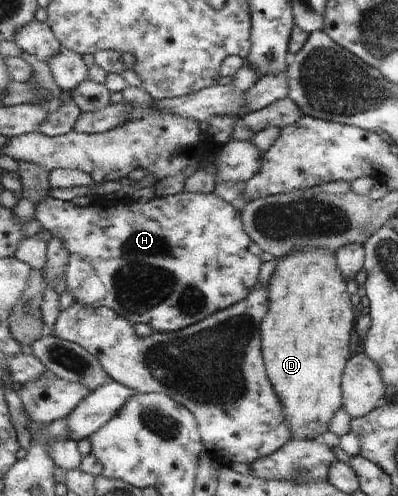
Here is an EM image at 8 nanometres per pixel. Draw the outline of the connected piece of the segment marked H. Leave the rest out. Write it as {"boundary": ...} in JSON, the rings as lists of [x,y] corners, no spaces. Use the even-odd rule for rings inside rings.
{"boundary":[[[180,192],[173,196],[154,197],[148,201],[116,202],[114,205],[94,205],[93,203],[85,207],[77,207],[74,203],[56,200],[48,196],[41,201],[35,212],[35,218],[43,228],[53,233],[54,238],[63,239],[70,250],[69,264],[66,271],[66,289],[72,291],[75,298],[81,304],[88,307],[108,306],[124,316],[130,323],[146,323],[152,329],[152,333],[163,334],[177,332],[202,320],[208,319],[220,310],[228,309],[245,299],[252,293],[258,285],[258,279],[262,275],[262,255],[263,249],[250,237],[245,230],[243,210],[234,209],[232,205],[223,201],[214,193],[197,194]]]}

